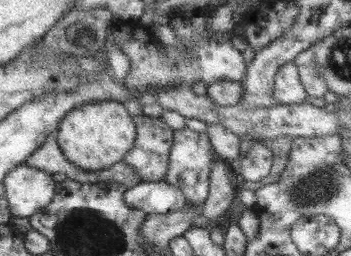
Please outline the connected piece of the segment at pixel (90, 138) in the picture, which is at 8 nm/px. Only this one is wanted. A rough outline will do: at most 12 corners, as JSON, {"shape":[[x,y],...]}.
{"shape":[[124,102],[76,107],[59,143],[102,171],[124,161],[137,125]]}

